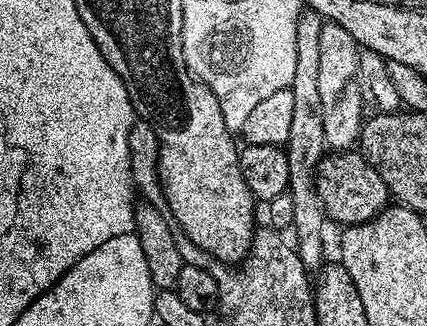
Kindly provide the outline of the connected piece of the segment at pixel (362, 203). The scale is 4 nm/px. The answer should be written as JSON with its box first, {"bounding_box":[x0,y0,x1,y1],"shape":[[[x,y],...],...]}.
{"bounding_box":[316,150,390,226],"shape":[[[336,150],[324,155],[316,168],[316,193],[324,207],[325,217],[339,226],[366,222],[390,204],[386,182],[382,182],[378,170],[370,166],[359,150]]]}

